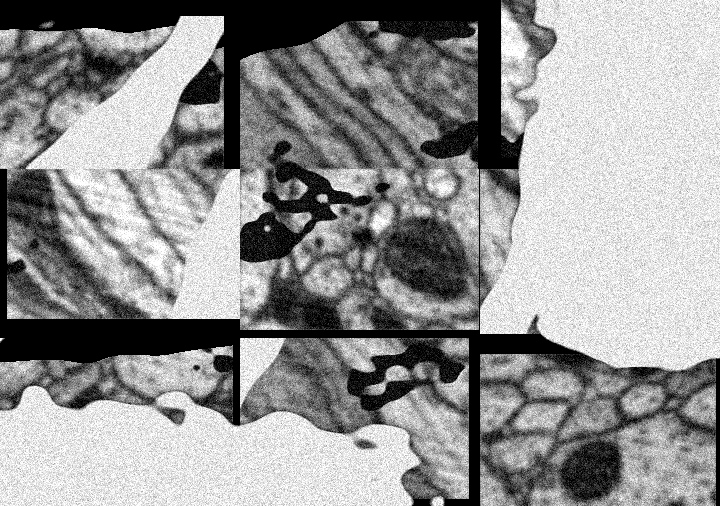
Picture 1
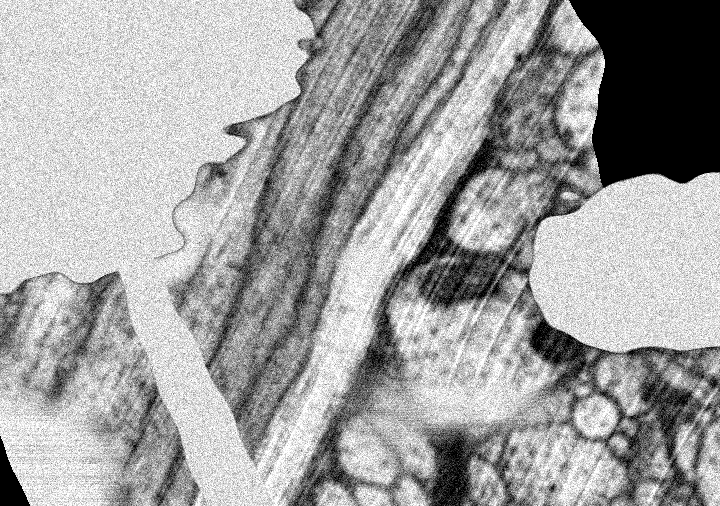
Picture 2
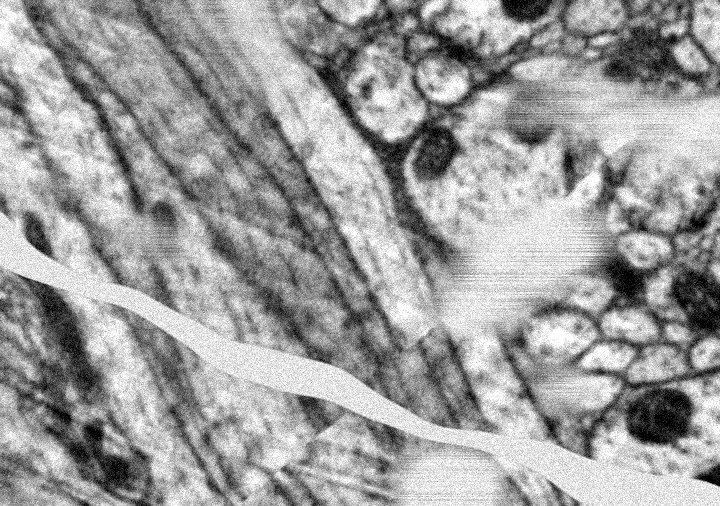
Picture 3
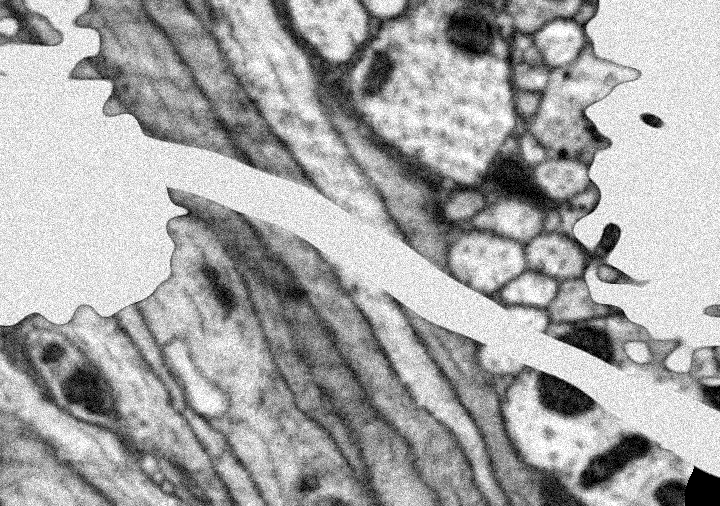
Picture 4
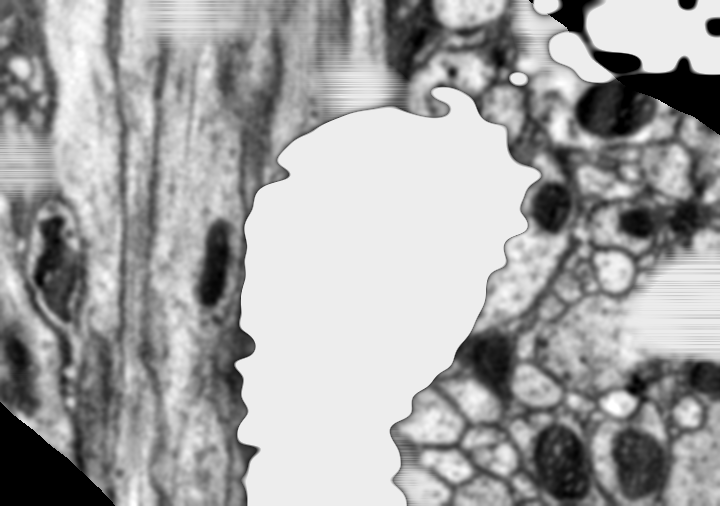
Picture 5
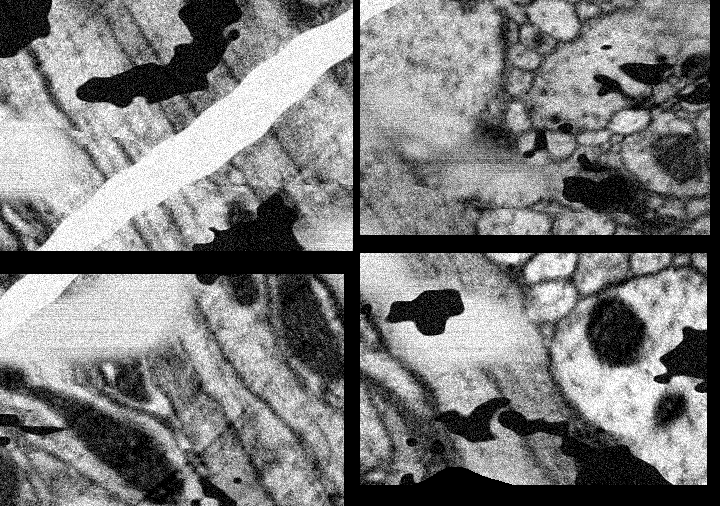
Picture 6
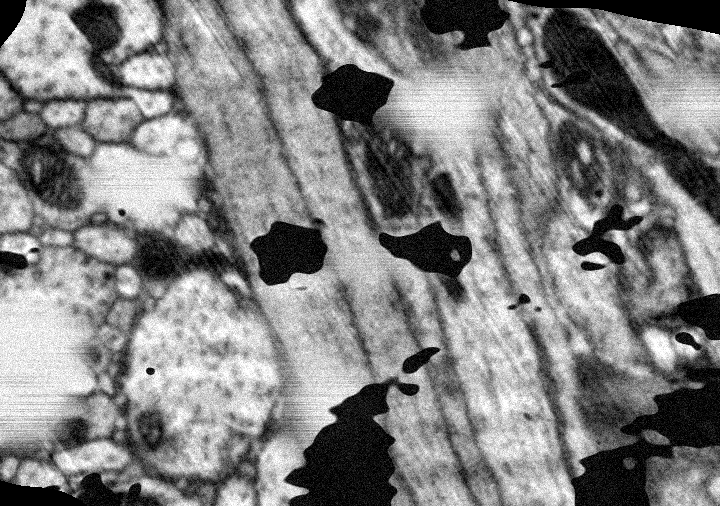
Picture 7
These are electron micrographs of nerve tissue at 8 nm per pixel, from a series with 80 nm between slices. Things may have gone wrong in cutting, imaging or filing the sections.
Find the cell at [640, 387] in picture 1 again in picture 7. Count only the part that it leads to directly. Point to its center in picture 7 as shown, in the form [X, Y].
[59, 113]

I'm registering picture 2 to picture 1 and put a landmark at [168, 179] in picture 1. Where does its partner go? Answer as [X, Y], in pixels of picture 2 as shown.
[227, 219]

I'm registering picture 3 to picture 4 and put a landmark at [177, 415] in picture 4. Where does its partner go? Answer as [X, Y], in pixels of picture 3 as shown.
[223, 496]

